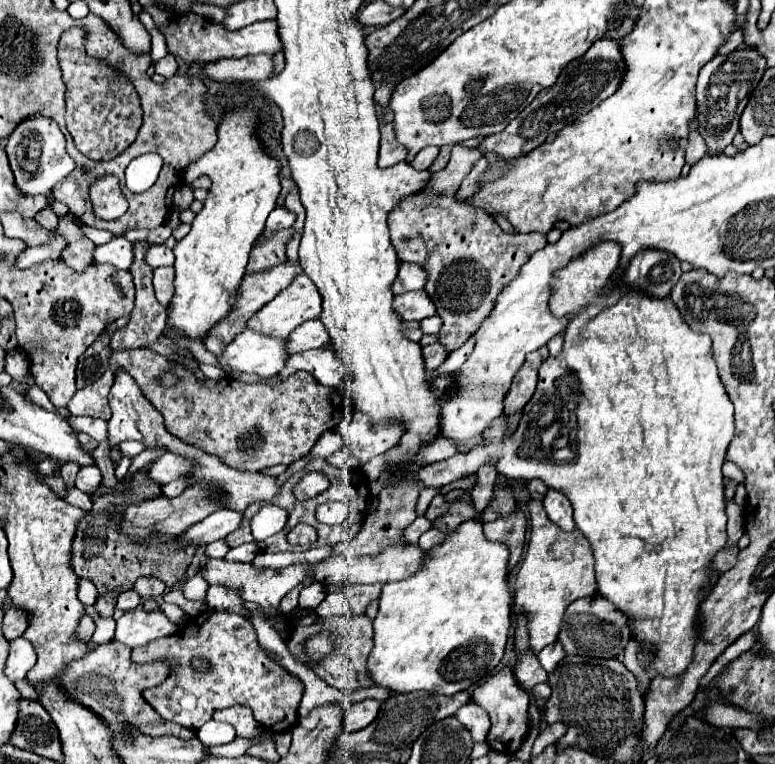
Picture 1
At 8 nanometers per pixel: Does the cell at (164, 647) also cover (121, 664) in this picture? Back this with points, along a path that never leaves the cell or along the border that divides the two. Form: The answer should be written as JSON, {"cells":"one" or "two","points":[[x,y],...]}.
{"cells":"two","points":[[132,649],[130,655],[133,662],[137,664],[162,662],[166,663],[170,669],[167,679],[162,684],[148,687],[142,691],[144,698]]}

